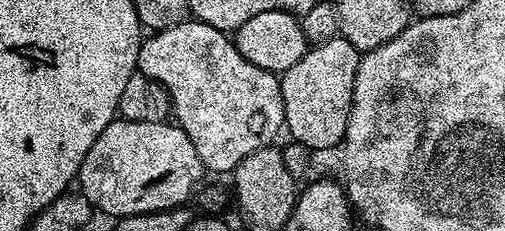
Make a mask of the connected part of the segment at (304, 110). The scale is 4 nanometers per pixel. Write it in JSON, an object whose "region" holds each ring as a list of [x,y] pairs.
{"region":[[[338,36],[318,46],[309,46],[299,64],[280,75],[284,129],[287,134],[289,130],[288,137],[292,141],[314,152],[340,147],[344,143],[353,103],[355,72],[361,63],[361,55],[362,51]]]}

